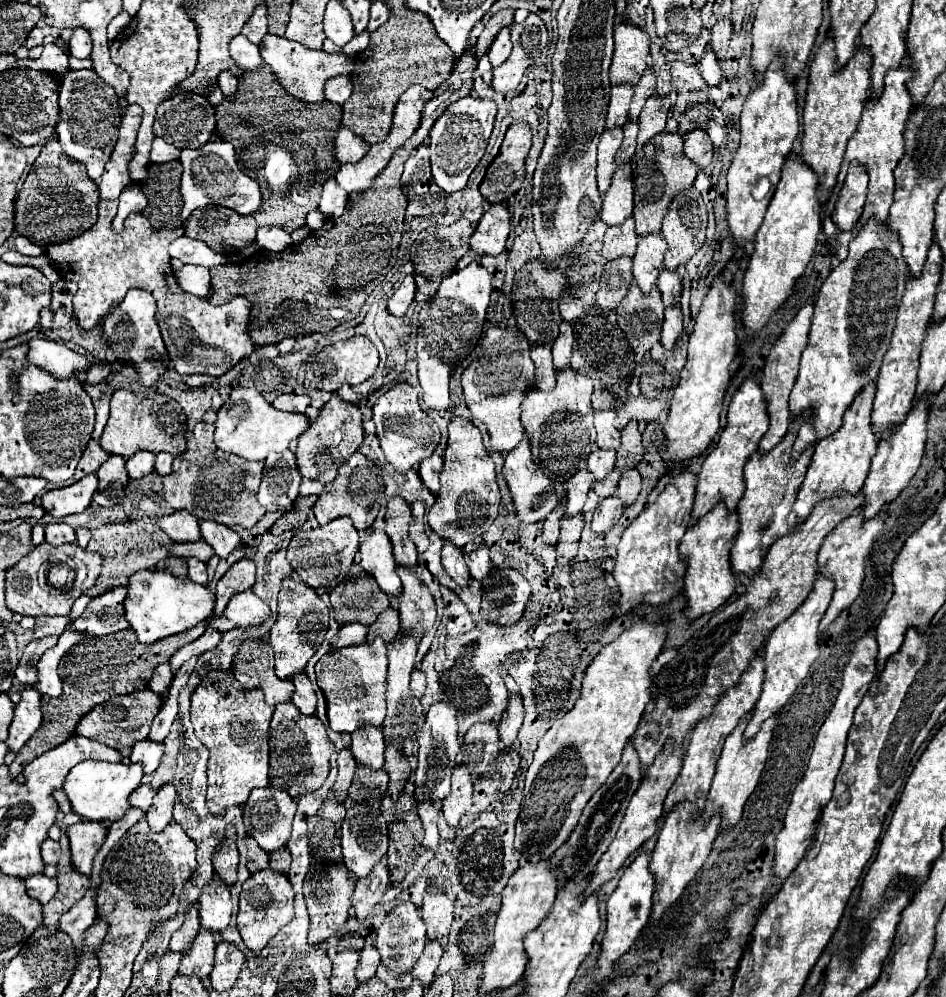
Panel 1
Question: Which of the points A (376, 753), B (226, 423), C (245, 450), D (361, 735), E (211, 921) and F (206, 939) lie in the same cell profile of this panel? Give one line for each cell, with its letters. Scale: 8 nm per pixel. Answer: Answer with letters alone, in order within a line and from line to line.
A D
B C
E
F

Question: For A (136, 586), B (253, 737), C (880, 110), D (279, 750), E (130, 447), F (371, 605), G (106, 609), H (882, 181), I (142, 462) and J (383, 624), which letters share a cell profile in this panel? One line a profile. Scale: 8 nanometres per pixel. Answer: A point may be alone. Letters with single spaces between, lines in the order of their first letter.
A
B
C H
D
E
F
G
I
J

